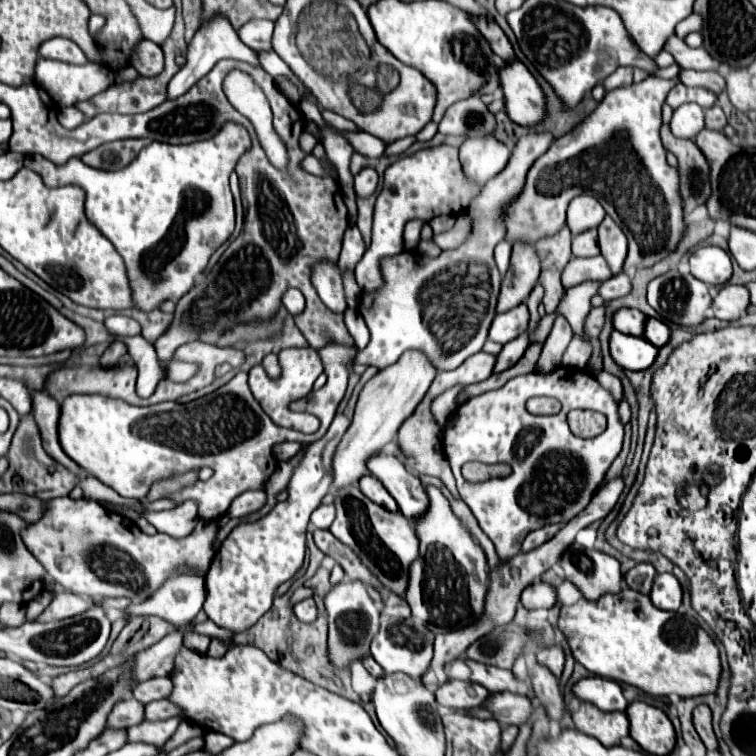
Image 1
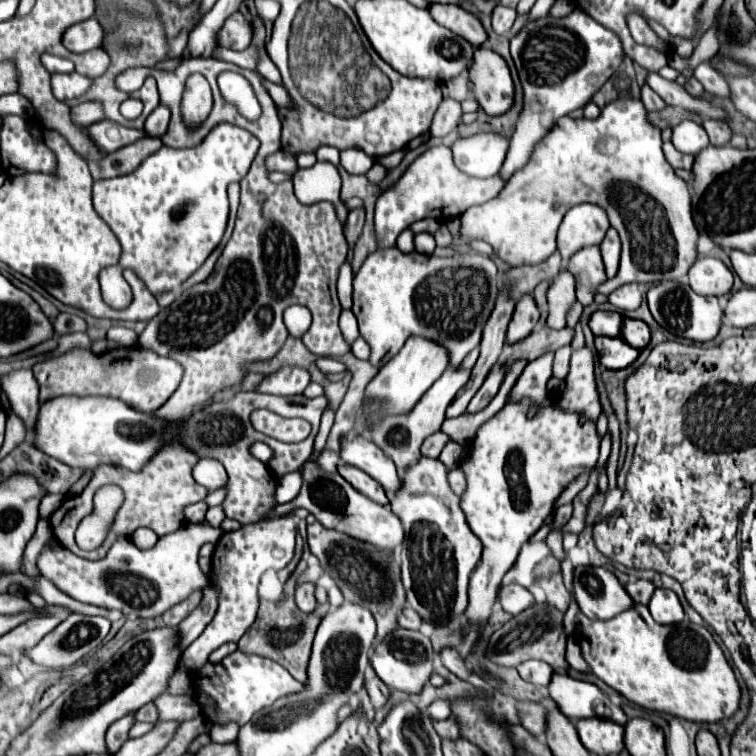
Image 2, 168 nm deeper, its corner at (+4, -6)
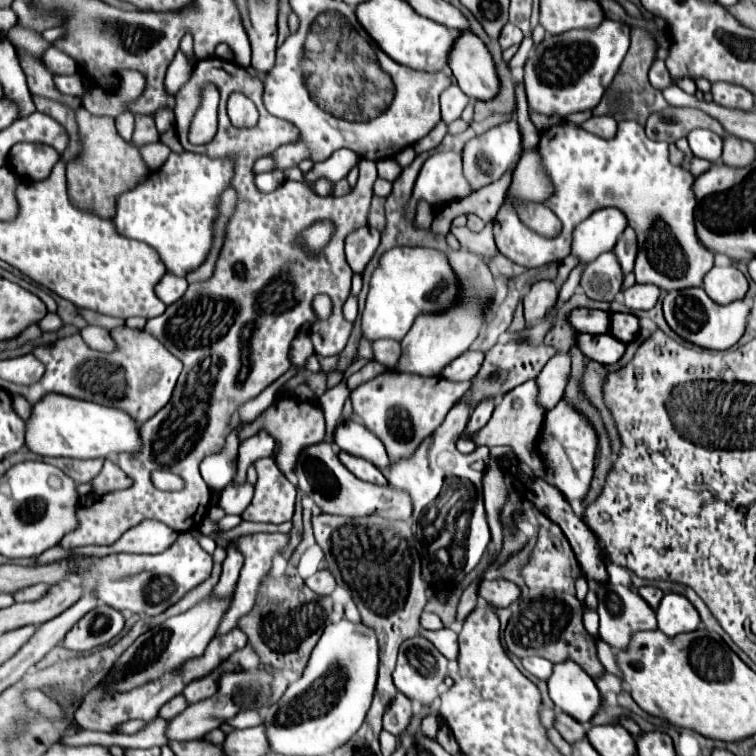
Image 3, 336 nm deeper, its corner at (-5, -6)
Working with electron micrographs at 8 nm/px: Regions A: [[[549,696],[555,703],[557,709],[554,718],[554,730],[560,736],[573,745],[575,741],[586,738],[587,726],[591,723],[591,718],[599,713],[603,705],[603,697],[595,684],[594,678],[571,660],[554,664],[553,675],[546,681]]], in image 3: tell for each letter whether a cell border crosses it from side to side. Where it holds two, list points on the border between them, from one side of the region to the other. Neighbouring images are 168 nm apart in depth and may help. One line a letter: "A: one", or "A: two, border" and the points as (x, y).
A: two, border (557, 710), (564, 711), (585, 725)

